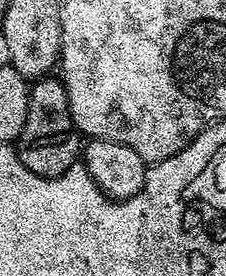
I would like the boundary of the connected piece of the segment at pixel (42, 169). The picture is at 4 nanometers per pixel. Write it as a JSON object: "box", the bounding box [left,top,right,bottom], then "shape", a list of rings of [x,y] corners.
{"box":[16,74,83,176],"shape":[[[51,74],[33,81],[28,98],[28,122],[24,122],[24,130],[16,141],[20,162],[37,176],[59,176],[79,163],[83,147],[80,133],[72,122],[68,94],[61,79]]]}

